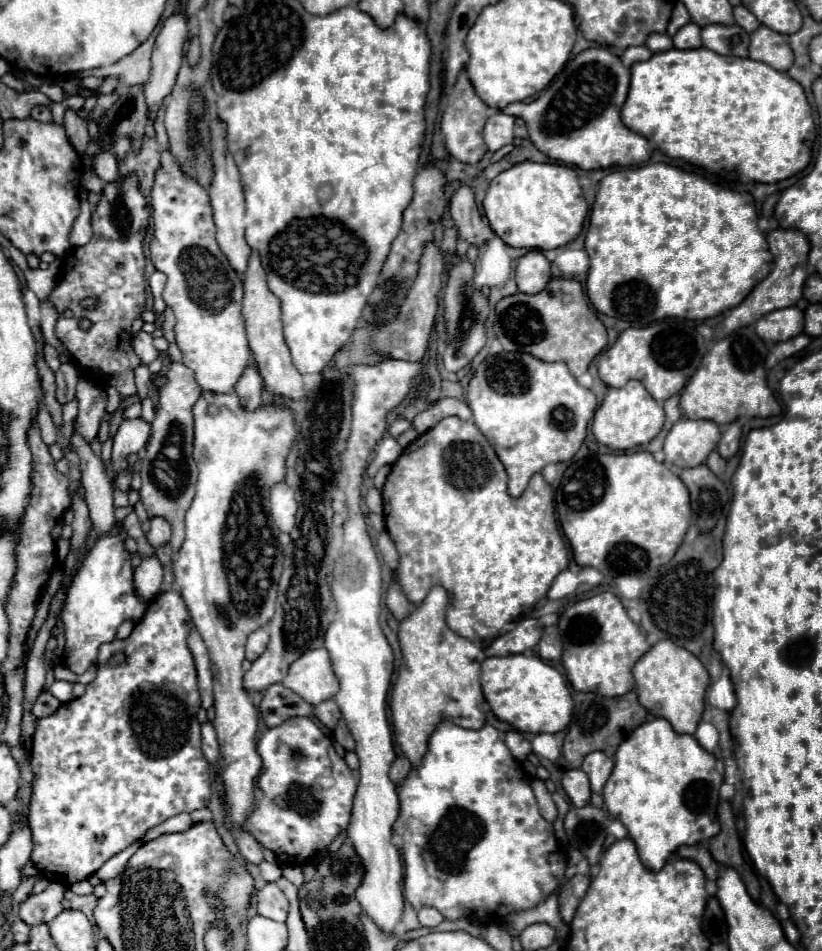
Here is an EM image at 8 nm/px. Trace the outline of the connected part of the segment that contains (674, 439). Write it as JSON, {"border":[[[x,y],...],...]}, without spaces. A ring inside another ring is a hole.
{"border":[[[682,417],[664,439],[664,455],[668,463],[680,469],[690,469],[706,463],[718,441],[720,427],[716,423]]]}

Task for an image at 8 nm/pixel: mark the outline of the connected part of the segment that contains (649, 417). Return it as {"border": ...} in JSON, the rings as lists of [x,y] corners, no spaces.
{"border":[[[628,381],[624,387],[608,391],[602,405],[596,409],[592,421],[592,433],[598,443],[614,451],[626,451],[650,443],[660,433],[662,425],[664,425],[662,405],[650,397],[650,393],[644,389],[640,381]]]}

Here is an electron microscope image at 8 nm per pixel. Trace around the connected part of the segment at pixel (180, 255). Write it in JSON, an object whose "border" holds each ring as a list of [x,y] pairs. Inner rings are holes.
{"border":[[[162,151],[160,169],[156,171],[156,181],[152,187],[152,219],[156,237],[150,243],[150,259],[154,267],[168,275],[168,283],[164,289],[164,301],[174,311],[176,325],[176,345],[184,355],[184,365],[188,365],[196,373],[196,381],[204,391],[212,393],[232,393],[240,373],[252,361],[252,353],[246,339],[246,325],[240,313],[242,309],[242,279],[230,267],[228,259],[222,255],[216,245],[216,225],[212,221],[212,207],[208,201],[208,193],[190,177],[186,177],[170,151]]]}

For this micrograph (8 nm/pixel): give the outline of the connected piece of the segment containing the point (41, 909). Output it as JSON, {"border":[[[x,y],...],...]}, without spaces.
{"border":[[[50,883],[46,891],[38,895],[30,895],[22,905],[20,905],[20,919],[26,925],[40,925],[40,923],[50,923],[64,907],[64,885],[60,883]]]}

